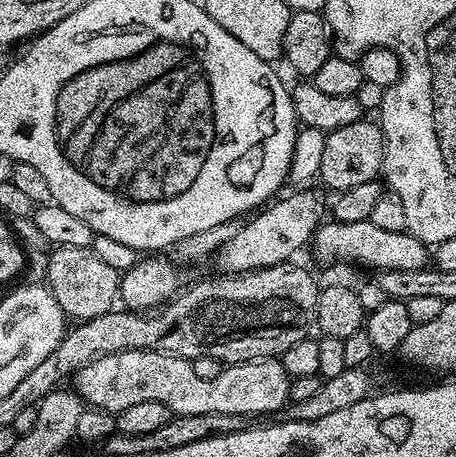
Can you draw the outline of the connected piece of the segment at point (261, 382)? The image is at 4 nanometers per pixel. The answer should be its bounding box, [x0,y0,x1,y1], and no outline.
[76,350,290,418]

